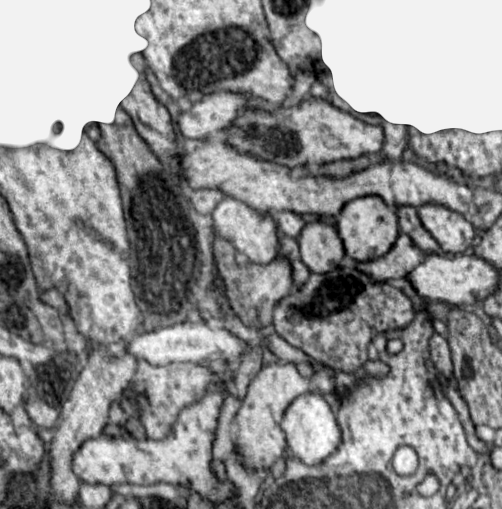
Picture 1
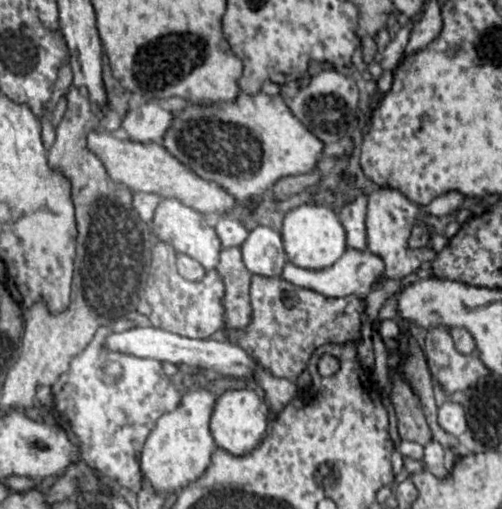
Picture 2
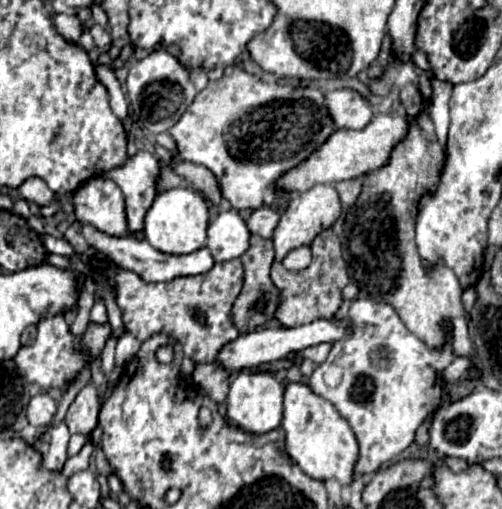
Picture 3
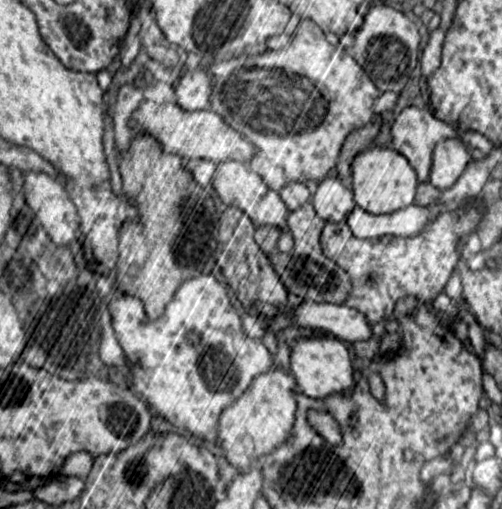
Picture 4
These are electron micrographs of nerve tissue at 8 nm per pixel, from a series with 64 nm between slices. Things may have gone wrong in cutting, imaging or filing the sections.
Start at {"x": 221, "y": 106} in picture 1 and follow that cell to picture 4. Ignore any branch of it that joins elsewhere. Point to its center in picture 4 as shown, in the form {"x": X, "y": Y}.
{"x": 194, "y": 93}

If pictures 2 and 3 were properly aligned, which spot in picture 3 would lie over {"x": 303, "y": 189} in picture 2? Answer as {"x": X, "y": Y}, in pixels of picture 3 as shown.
{"x": 185, "y": 177}

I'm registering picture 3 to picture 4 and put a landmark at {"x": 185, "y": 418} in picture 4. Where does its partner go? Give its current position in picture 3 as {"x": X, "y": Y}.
{"x": 398, "y": 435}

